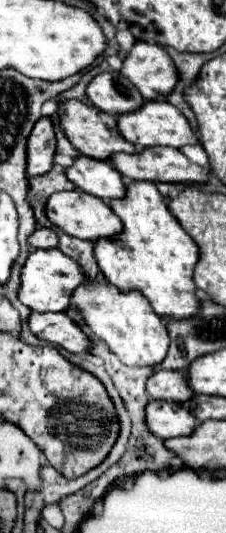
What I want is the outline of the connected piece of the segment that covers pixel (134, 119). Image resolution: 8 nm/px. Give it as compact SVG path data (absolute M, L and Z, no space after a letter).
M149 100L143 104L143 108L137 108L135 112L125 112L123 116L117 116L119 134L125 136L125 140L133 142L139 150L147 146L171 146L181 148L185 144L197 144L197 136L191 130L187 118L169 102L157 102Z

